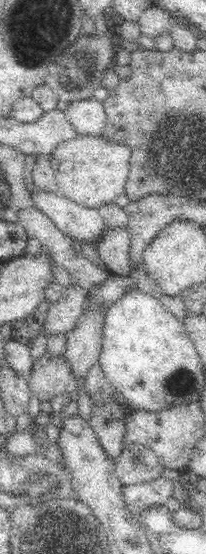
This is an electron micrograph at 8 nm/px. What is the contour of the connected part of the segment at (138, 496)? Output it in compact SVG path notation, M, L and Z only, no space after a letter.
M159 475L147 482L123 484L122 493L127 509L137 516L151 504L166 504L172 495L171 479Z

